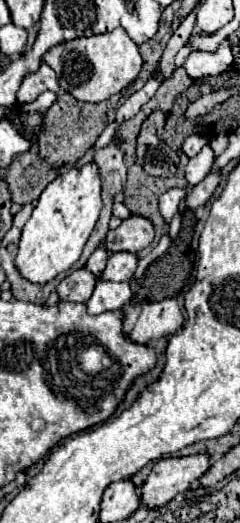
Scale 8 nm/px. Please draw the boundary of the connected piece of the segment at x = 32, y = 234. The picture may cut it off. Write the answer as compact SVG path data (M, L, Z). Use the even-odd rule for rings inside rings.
M88 163L82 171L70 169L52 181L40 195L32 217L22 229L16 255L16 269L30 283L50 283L58 273L70 269L82 255L82 249L98 221L102 209L98 167Z

